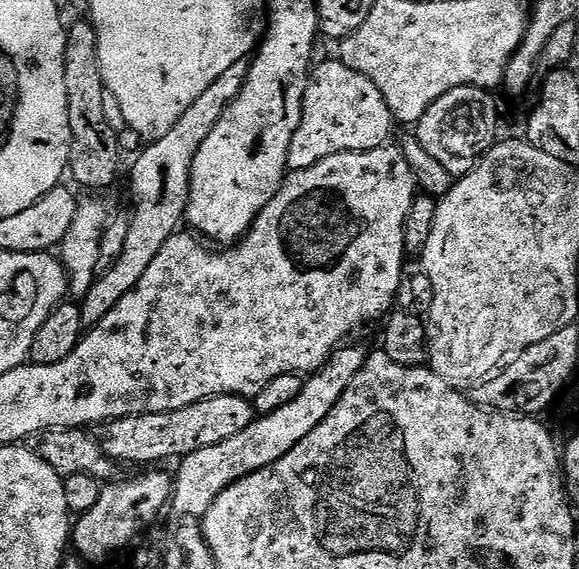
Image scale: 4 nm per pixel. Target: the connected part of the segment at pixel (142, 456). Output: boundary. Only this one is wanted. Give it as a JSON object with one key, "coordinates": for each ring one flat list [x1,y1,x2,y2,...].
{"coordinates":[[210,396,191,406,183,406,179,410,170,412,148,412,142,416,124,416,118,420,106,420,105,423,96,425,95,439,101,447,101,455,108,456,114,462,122,460,125,464,145,464,141,466,153,466,156,460,165,460,168,456,182,458,193,451,204,447,215,446,223,439,246,430,255,419,255,408,244,396]]}

